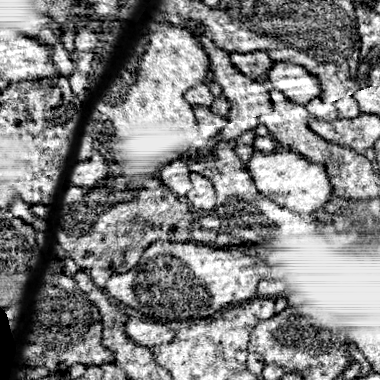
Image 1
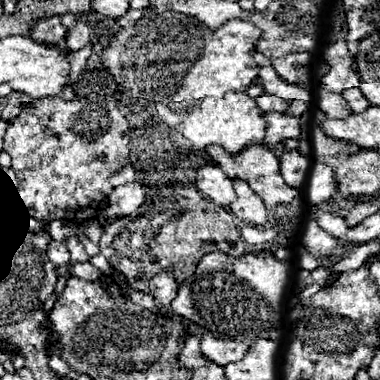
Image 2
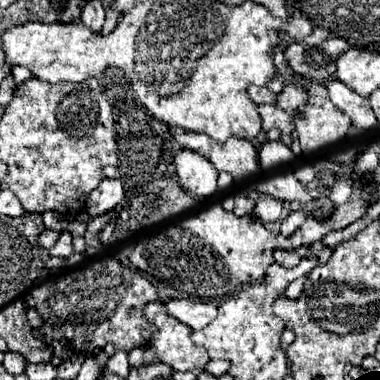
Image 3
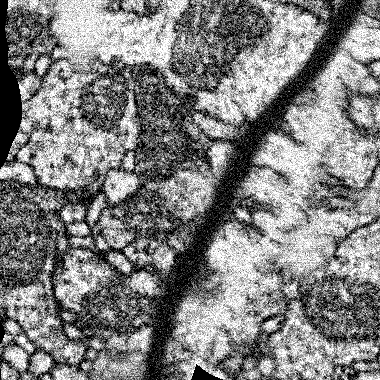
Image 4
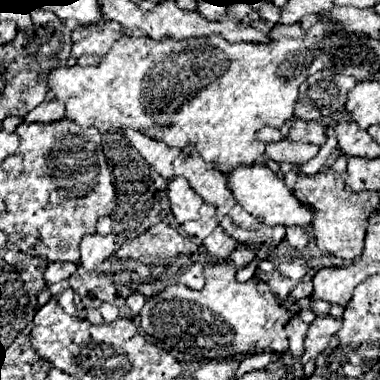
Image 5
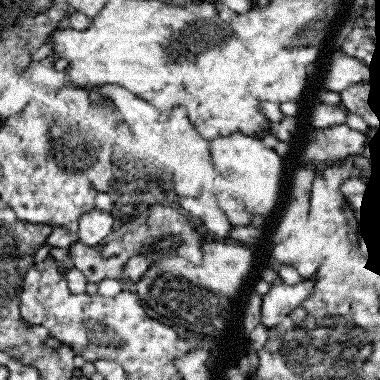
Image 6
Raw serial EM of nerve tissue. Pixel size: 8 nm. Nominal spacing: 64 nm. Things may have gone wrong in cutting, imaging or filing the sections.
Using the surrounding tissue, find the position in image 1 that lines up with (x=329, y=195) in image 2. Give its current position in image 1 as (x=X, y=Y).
(x=316, y=199)

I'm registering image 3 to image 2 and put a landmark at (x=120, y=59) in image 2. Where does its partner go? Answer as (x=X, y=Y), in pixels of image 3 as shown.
(x=133, y=43)

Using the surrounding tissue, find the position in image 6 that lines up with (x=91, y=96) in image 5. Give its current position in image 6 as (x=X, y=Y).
(x=83, y=58)

